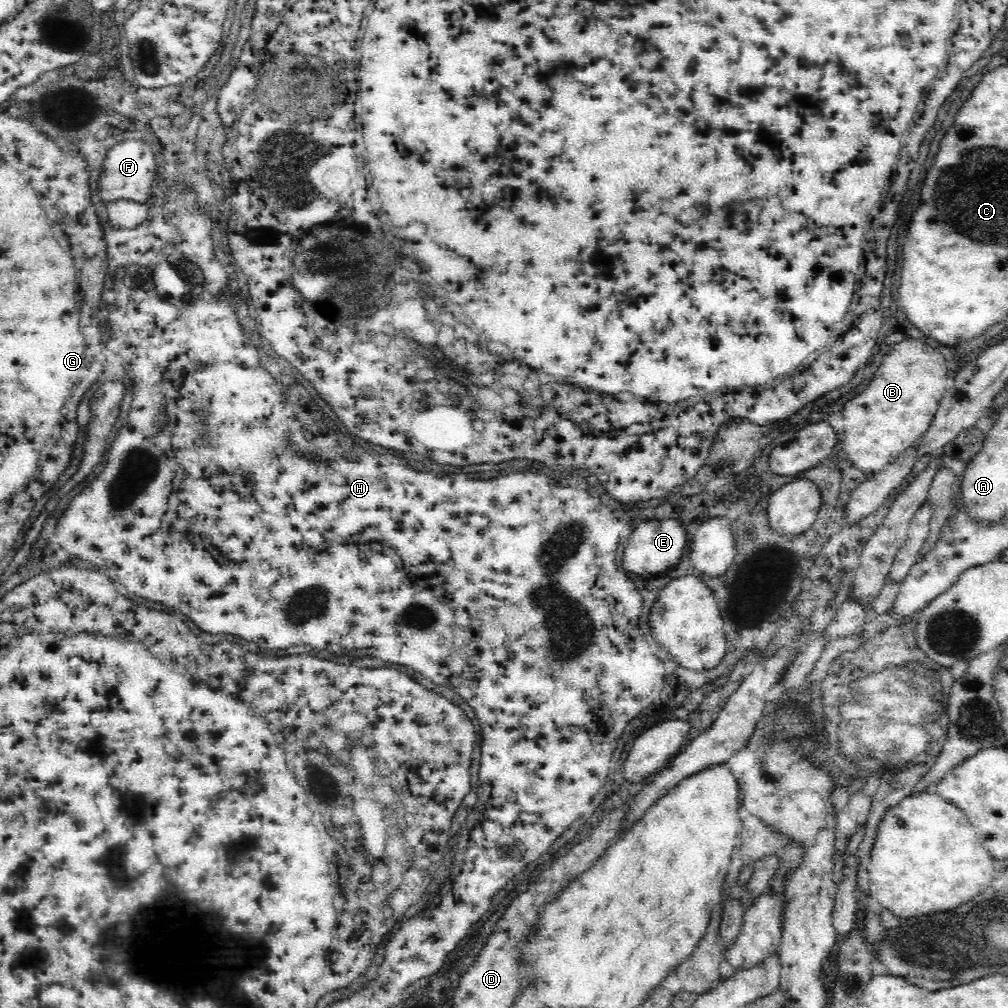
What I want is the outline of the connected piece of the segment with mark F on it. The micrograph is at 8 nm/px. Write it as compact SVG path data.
M126 140L118 142L106 156L104 170L100 176L100 186L98 192L102 200L100 204L105 204L115 200L134 200L142 204L148 204L148 194L152 188L152 180L156 176L156 156L150 150L150 146L142 140Z

